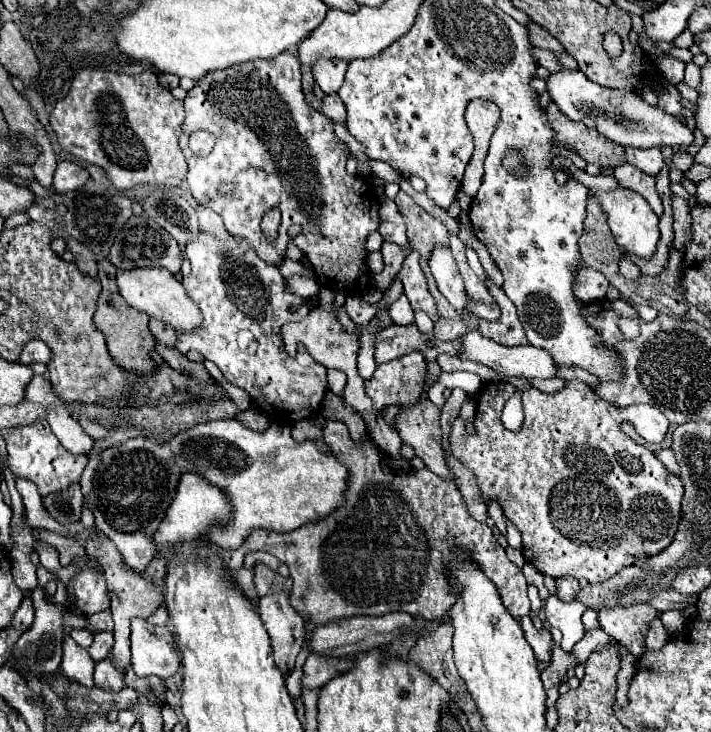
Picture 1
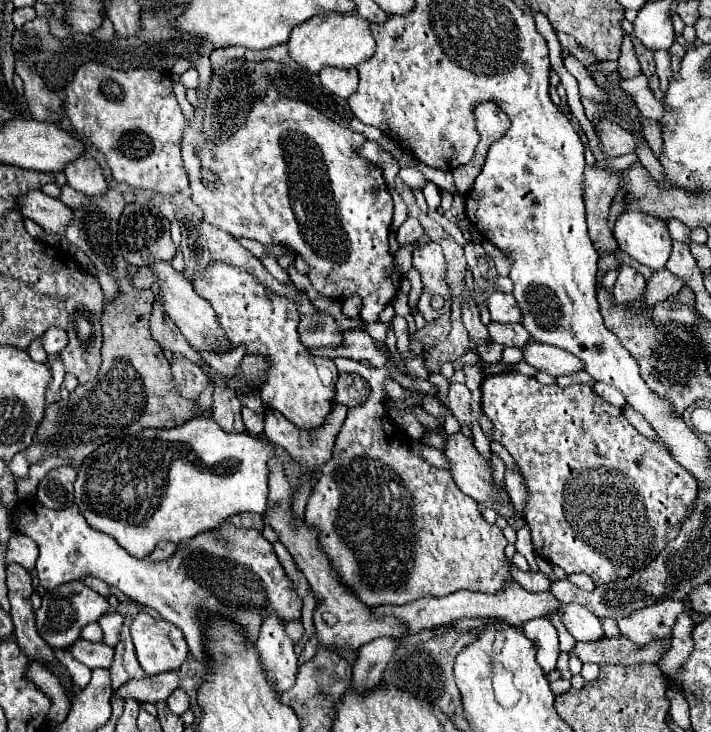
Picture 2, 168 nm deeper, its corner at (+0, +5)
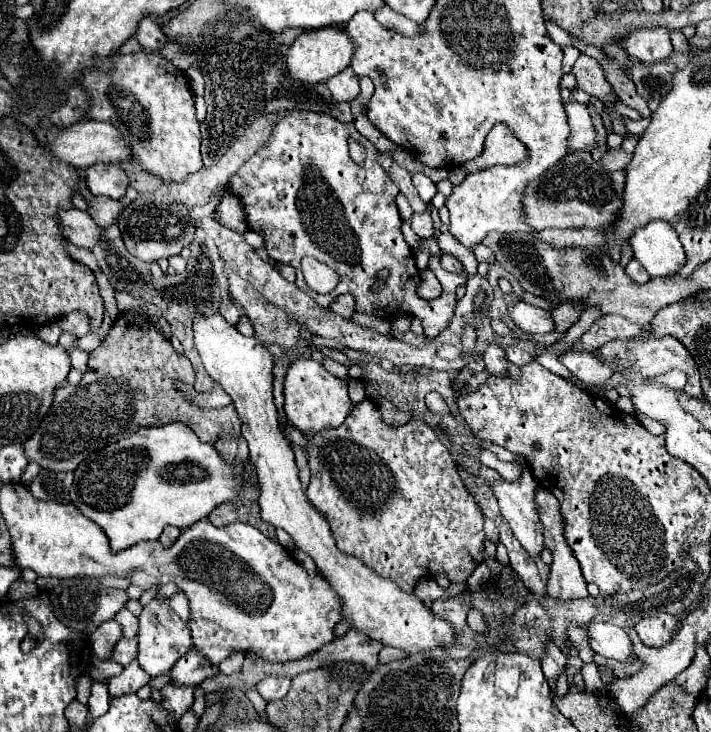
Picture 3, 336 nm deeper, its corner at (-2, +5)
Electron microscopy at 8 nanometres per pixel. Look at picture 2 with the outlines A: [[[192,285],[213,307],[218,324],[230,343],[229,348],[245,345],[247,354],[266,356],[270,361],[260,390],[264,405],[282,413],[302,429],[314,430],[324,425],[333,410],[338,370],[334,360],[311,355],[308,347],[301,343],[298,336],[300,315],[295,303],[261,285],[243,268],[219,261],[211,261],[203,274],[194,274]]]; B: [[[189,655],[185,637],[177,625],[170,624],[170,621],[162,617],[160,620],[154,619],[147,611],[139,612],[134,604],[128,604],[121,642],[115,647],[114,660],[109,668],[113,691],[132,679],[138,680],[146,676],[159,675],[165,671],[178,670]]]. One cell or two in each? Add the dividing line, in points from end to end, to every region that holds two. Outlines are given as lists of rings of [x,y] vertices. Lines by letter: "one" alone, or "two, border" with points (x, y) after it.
A: one
B: two, border (139, 612), (129, 622), (128, 629), (136, 659), (145, 676)

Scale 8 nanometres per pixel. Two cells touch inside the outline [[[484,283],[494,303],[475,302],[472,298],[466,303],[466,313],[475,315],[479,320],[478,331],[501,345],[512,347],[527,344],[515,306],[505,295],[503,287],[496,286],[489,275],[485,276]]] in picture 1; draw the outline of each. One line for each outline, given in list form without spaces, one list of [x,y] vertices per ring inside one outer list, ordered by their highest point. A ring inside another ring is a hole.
[[[489,275],[485,276],[484,283],[489,294],[494,298],[494,303],[499,305],[501,316],[495,322],[479,320],[478,331],[501,345],[512,347],[527,344],[525,331],[519,321],[515,306],[505,295],[503,287],[496,286]]]
[[[469,298],[468,303],[466,303],[466,313],[475,315],[478,320],[488,322],[495,322],[501,316],[501,311],[498,304],[475,302],[472,298]]]

